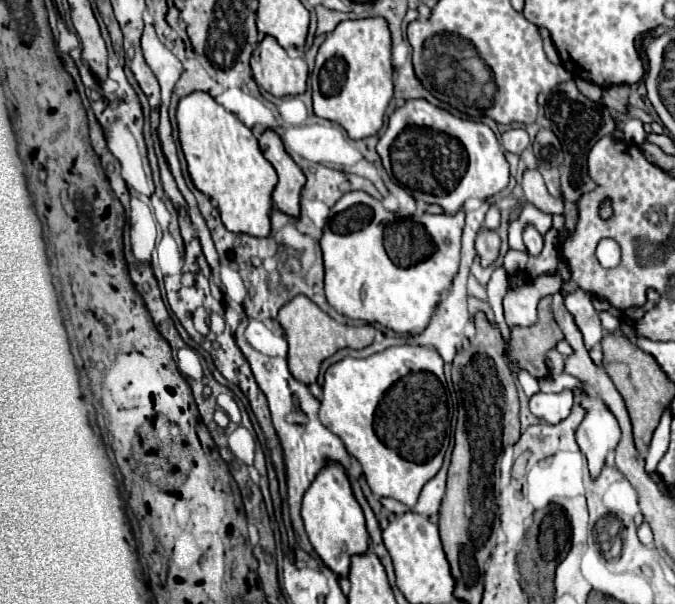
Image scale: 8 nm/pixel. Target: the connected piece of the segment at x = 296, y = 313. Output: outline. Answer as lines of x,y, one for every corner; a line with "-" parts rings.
299,294
295,296
291,302
287,302
277,316
277,322
283,326
285,330
285,338
289,344
289,370
291,374
303,382
303,384
311,384
317,380
319,374
319,366
325,358
333,356
339,348
355,348
361,350
365,346
369,346
373,342
375,336
375,328
371,324
365,326
347,326
347,324
337,324
327,312
323,312
321,308
317,308
317,304
313,304
307,296

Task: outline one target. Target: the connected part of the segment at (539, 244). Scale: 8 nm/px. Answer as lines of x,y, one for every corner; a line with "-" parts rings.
531,226
523,232
523,242
525,242
525,248
527,248
527,252
531,256
537,256
543,250
543,238
541,238
541,234
535,228
531,228

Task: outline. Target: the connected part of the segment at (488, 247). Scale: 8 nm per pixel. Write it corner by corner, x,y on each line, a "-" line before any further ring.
481,230
481,232
477,234
475,250
477,250
477,256
481,258
481,266
483,266
483,268
495,264
497,256
499,256
499,248
501,248
501,238
499,238
497,232

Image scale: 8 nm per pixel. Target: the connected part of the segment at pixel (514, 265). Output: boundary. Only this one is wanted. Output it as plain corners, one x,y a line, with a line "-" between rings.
509,250
509,252
505,254
505,258
503,258
503,268
505,268
509,274
521,272
521,270
525,270
527,258
529,258
529,256
527,256
525,252
521,252
521,250

